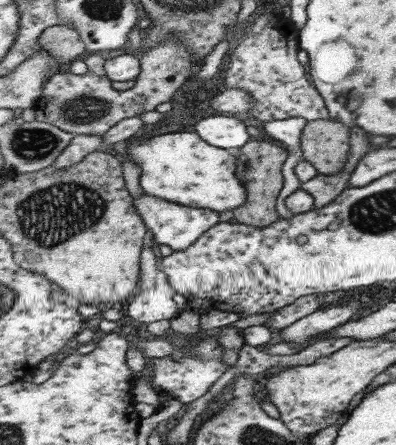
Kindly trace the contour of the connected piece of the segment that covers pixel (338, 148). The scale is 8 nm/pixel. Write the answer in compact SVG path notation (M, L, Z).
M334 117L308 121L301 138L303 159L310 161L321 174L333 175L341 172L346 167L346 161L350 157L352 122L349 118Z

